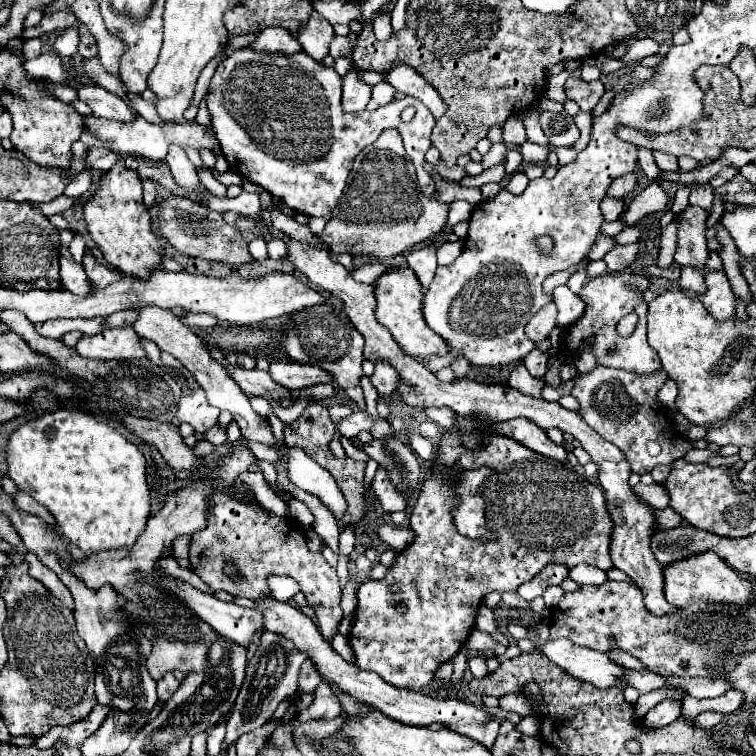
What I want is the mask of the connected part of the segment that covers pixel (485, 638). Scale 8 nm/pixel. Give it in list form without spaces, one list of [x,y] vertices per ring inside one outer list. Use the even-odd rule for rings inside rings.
[[[474,629],[474,631],[472,630],[470,633],[470,636],[466,642],[466,648],[469,651],[477,652],[486,652],[491,649],[496,655],[505,654],[507,649],[506,646],[495,643],[489,634],[478,629]]]

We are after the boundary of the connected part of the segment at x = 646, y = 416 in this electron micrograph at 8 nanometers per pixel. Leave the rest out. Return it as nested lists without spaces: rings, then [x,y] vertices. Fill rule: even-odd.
[[[596,366],[594,370],[584,372],[584,374],[576,374],[576,378],[574,378],[572,396],[580,402],[578,414],[604,440],[616,444],[622,450],[624,458],[630,464],[632,474],[640,474],[642,476],[642,474],[648,474],[658,464],[672,464],[692,448],[692,444],[686,438],[678,438],[678,432],[676,432],[674,424],[660,424],[660,420],[662,420],[662,404],[658,400],[658,390],[662,388],[666,378],[668,378],[668,374],[664,370],[652,372],[648,376],[638,376],[636,372],[624,372],[620,368],[610,368],[610,366]]]

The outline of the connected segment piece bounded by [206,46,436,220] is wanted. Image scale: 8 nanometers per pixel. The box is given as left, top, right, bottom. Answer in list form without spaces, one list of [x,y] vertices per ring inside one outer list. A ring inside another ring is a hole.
[[[236,48],[228,58],[222,60],[218,70],[212,76],[208,94],[206,94],[206,106],[210,112],[214,136],[220,144],[220,150],[230,166],[232,172],[244,176],[246,180],[262,186],[266,192],[270,192],[274,198],[284,202],[292,212],[304,214],[304,216],[324,216],[326,220],[332,216],[332,208],[336,206],[336,200],[340,198],[348,174],[352,170],[354,158],[360,154],[362,148],[376,142],[380,132],[388,128],[398,128],[406,154],[416,166],[420,190],[426,196],[434,194],[434,180],[424,170],[424,154],[430,148],[430,132],[434,128],[434,116],[420,104],[416,98],[402,98],[392,100],[384,108],[378,108],[374,112],[364,110],[364,114],[346,114],[340,106],[342,100],[342,78],[334,68],[326,68],[322,64],[316,64],[306,52],[298,54],[272,54],[272,52],[258,52],[254,48]],[[406,106],[416,108],[416,116],[412,122],[404,124],[400,120],[400,112]]]

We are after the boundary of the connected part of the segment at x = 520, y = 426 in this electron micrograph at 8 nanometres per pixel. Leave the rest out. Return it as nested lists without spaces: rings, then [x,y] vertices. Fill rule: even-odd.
[[[516,418],[516,420],[508,420],[508,422],[496,422],[492,430],[518,440],[522,446],[526,446],[542,456],[548,456],[548,458],[554,458],[560,462],[568,460],[568,450],[558,446],[556,442],[552,442],[540,426],[532,424],[532,420]]]

